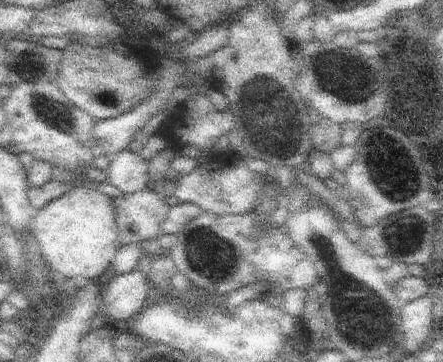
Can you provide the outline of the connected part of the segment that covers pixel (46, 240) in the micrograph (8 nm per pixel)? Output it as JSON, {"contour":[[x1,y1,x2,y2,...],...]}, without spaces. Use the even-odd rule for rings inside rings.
{"contour":[[76,186,36,212,30,222,30,230,34,232,50,270,62,274,66,280,76,276,84,276,90,282,104,278,122,248,114,200,88,186]]}

